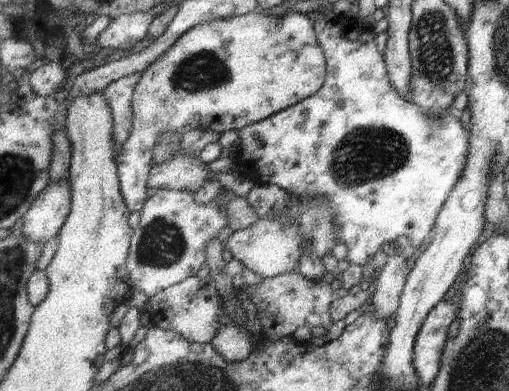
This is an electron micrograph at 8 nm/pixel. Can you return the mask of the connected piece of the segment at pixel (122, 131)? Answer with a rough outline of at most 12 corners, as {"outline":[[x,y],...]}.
{"outline":[[142,74],[103,93],[114,115],[114,138],[124,144],[134,126],[134,95]]}

